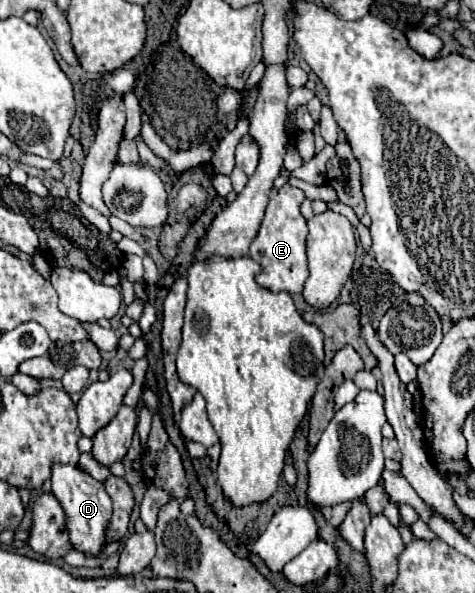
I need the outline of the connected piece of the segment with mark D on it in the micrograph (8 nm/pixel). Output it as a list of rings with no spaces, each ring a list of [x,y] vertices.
[[[54,465],[52,467],[52,493],[66,513],[70,543],[76,551],[98,557],[106,545],[106,531],[112,517],[112,499],[104,491],[104,483],[92,479],[80,467]]]

